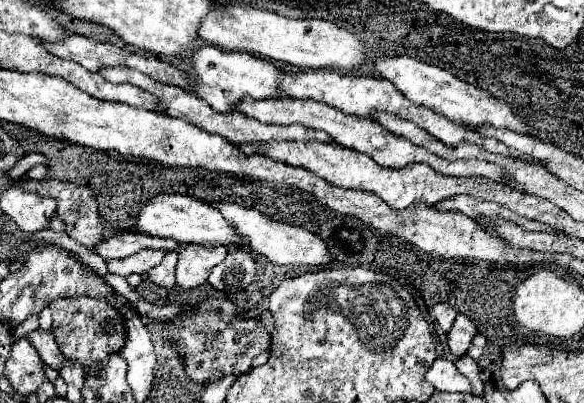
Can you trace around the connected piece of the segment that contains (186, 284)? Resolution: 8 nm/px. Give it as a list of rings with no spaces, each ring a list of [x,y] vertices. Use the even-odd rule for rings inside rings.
[[[186,245],[178,253],[176,265],[176,283],[184,289],[198,287],[208,279],[212,267],[216,267],[228,255],[226,247],[204,249],[200,245]]]

